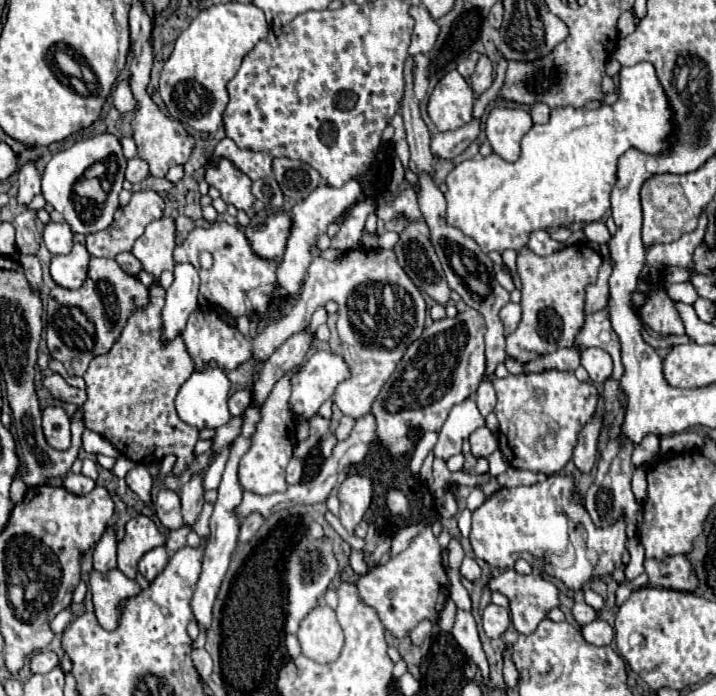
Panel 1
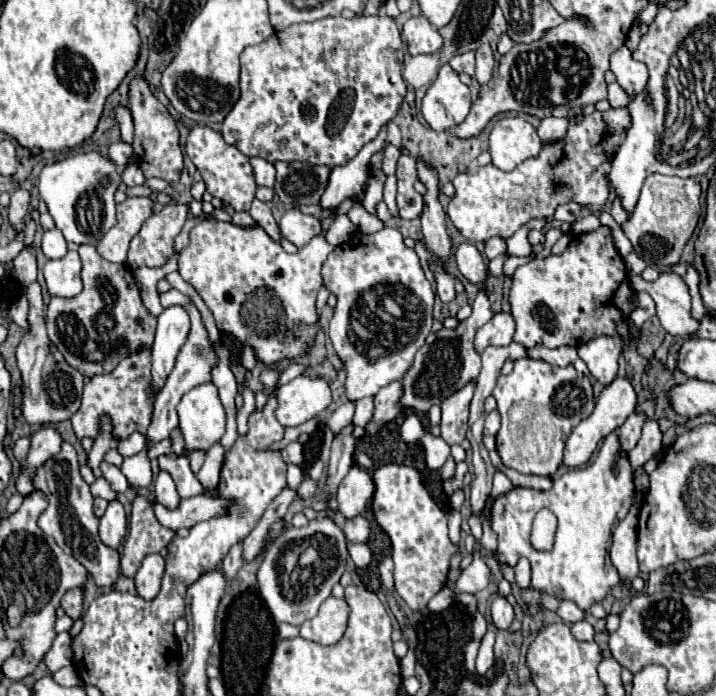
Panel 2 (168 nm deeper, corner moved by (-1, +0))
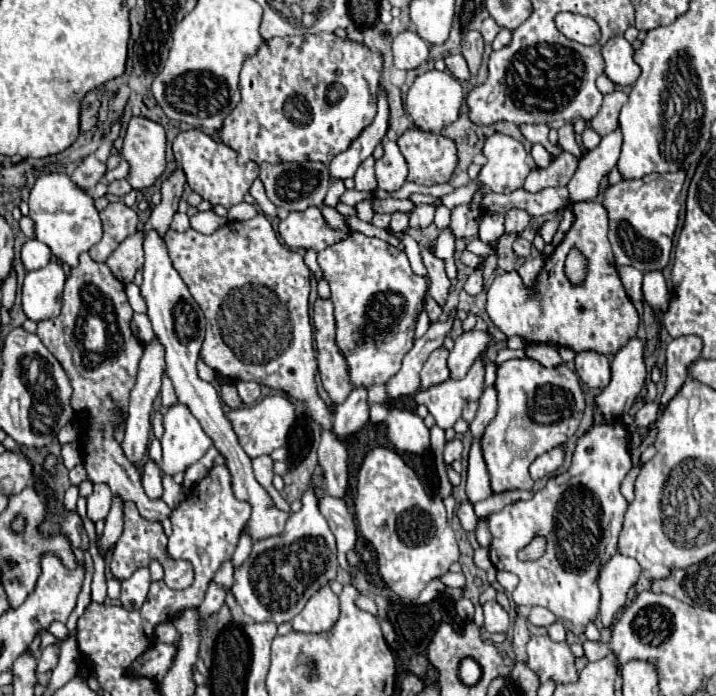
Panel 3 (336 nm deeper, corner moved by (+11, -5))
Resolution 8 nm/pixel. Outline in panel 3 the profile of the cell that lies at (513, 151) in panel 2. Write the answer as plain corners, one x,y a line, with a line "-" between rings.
492,134
484,144
486,164
478,180
492,192
514,192
522,188
528,172
528,154
522,142
506,134

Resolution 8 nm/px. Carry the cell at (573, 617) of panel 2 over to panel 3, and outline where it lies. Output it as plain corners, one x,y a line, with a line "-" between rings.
534,606
528,614
528,620
536,626
550,626
552,622
556,622
558,618
548,610
548,608
542,608
542,606

